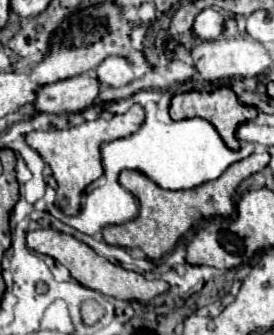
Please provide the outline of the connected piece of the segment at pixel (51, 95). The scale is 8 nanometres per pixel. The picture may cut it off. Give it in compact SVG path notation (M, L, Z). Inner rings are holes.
M87 74L47 84L37 94L35 110L47 114L81 112L93 104L93 100L99 96L99 88L99 80Z

